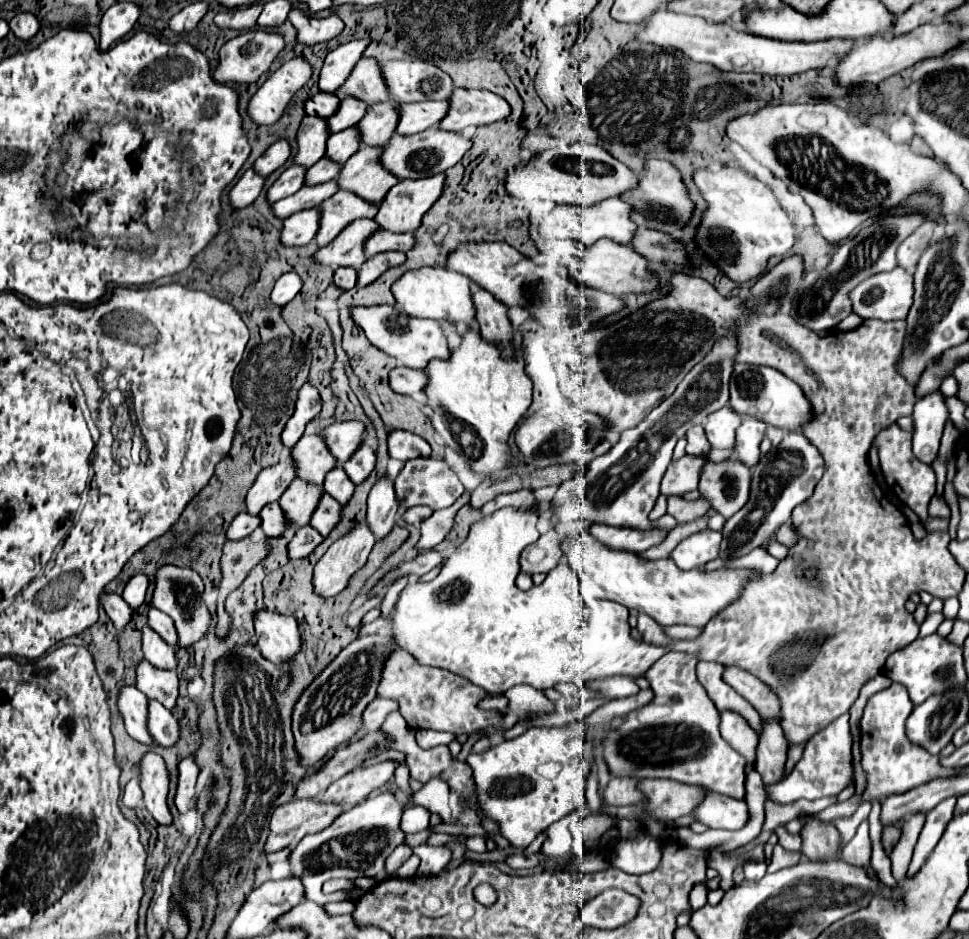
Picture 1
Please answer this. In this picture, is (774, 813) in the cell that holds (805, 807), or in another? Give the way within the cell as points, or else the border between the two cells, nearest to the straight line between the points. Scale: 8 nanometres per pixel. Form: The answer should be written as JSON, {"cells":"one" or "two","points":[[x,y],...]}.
{"cells":"one","points":[[790,811]]}

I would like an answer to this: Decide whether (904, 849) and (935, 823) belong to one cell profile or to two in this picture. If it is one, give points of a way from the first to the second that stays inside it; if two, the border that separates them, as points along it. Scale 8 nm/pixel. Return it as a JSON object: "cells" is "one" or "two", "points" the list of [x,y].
{"cells":"two","points":[[906,878],[909,864],[911,864],[913,859],[915,846],[919,840],[919,834],[925,824],[926,813]]}

